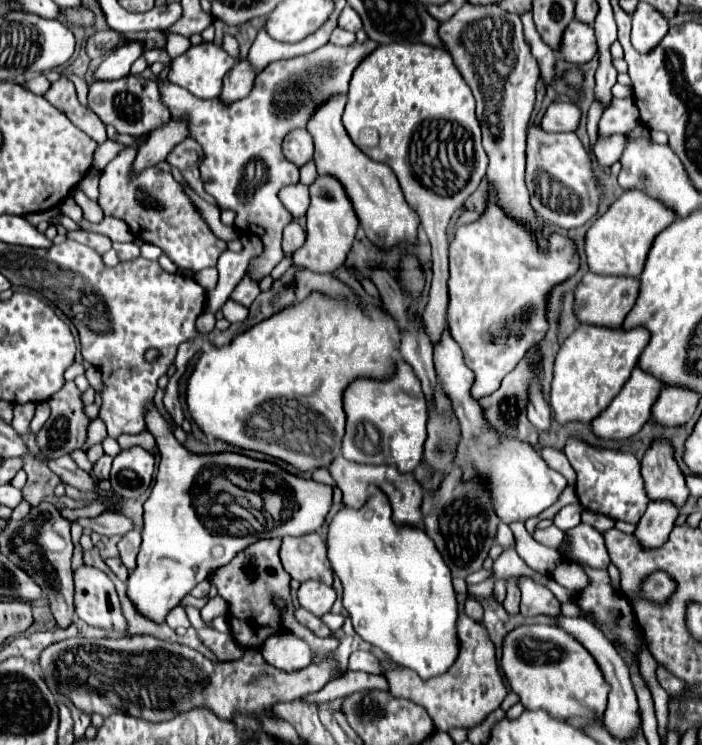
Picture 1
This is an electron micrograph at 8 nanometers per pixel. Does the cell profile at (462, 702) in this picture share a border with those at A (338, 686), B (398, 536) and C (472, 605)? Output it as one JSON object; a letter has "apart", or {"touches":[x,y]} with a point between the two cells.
{"A":{"touches":[387,682]},"B":{"touches":[436,675]},"C":{"touches":[470,617]}}

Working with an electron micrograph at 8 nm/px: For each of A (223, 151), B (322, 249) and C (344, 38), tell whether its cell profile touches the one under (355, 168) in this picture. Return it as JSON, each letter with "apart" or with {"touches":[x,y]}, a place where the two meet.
{"A":{"touches":[322,103]},"B":{"touches":[345,191]},"C":"apart"}

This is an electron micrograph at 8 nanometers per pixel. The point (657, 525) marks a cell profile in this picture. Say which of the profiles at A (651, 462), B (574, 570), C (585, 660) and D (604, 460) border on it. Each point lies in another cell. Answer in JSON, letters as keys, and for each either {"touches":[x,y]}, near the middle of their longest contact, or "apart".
{"A":{"touches":[668,500]},"B":"apart","C":"apart","D":{"touches":[643,513]}}

